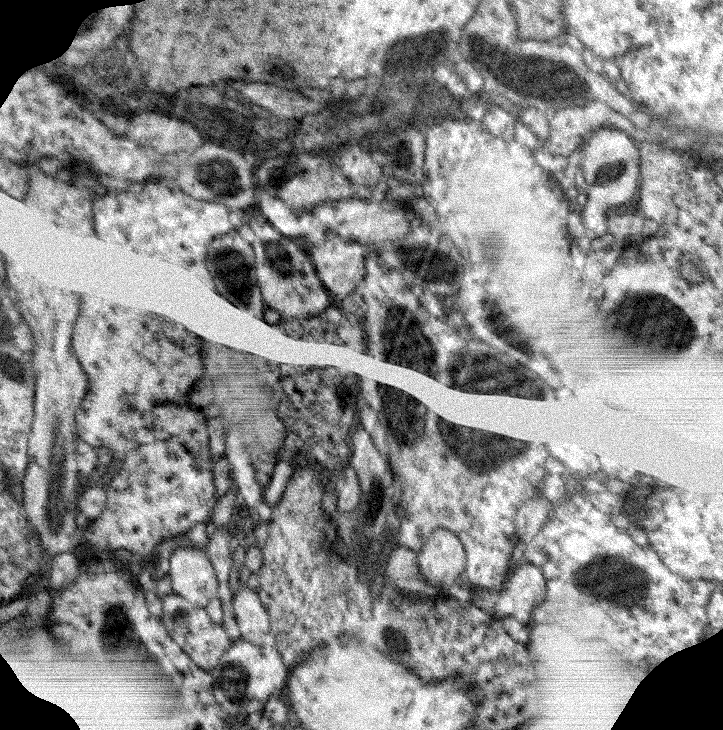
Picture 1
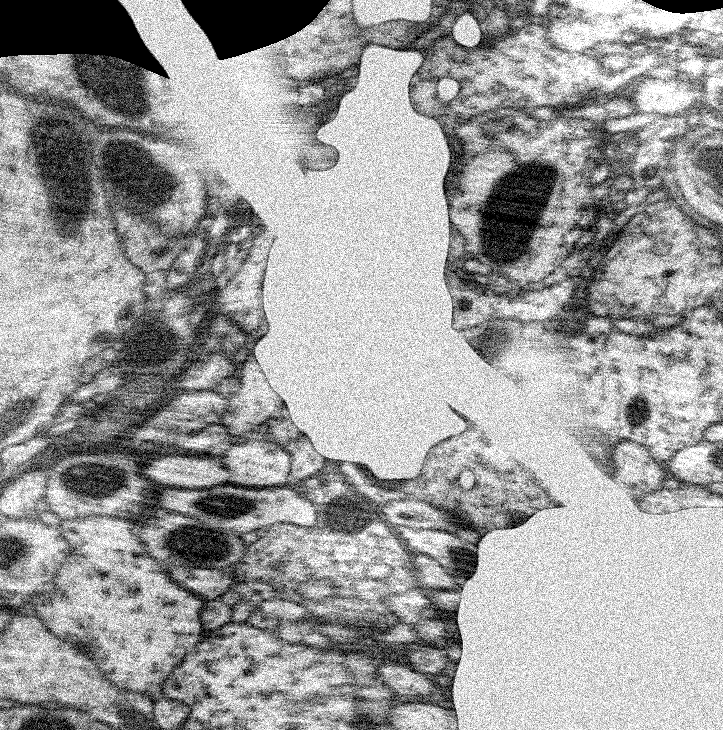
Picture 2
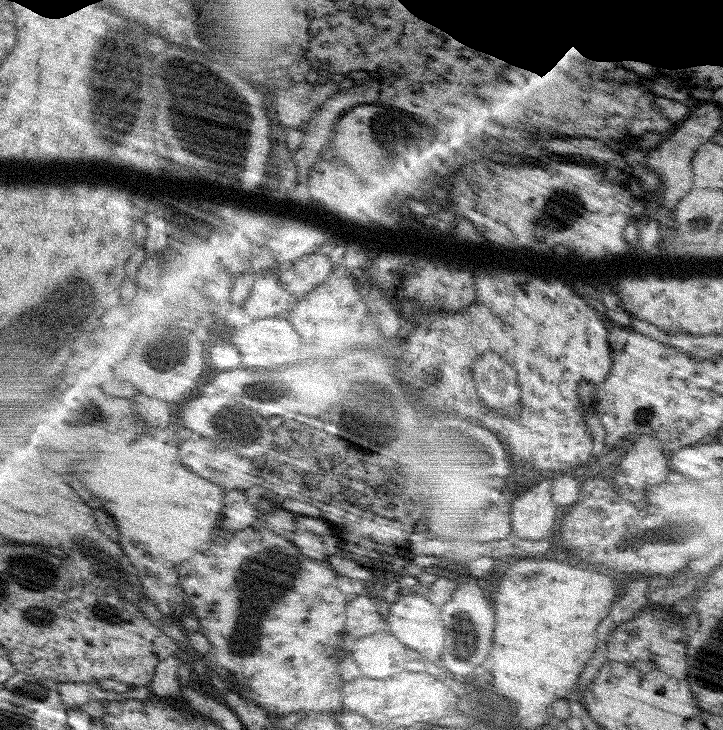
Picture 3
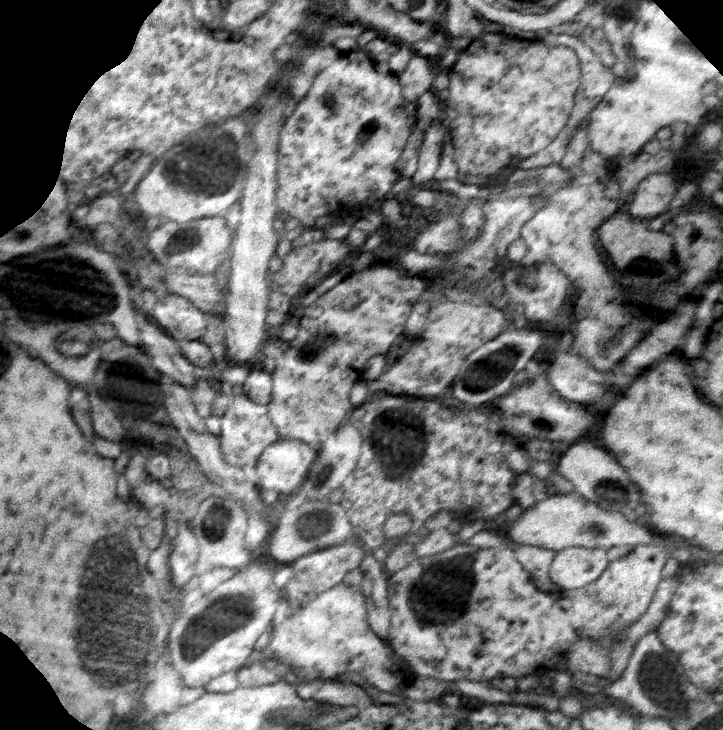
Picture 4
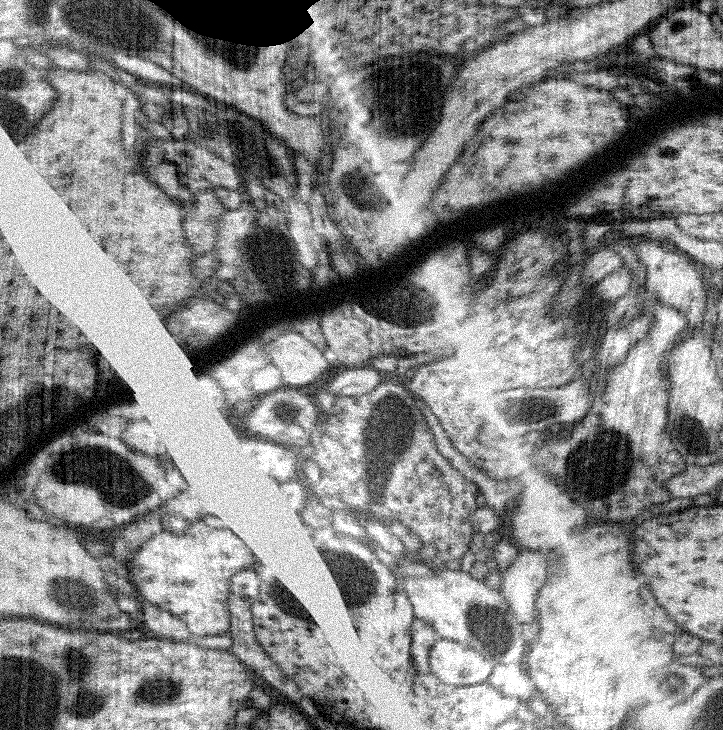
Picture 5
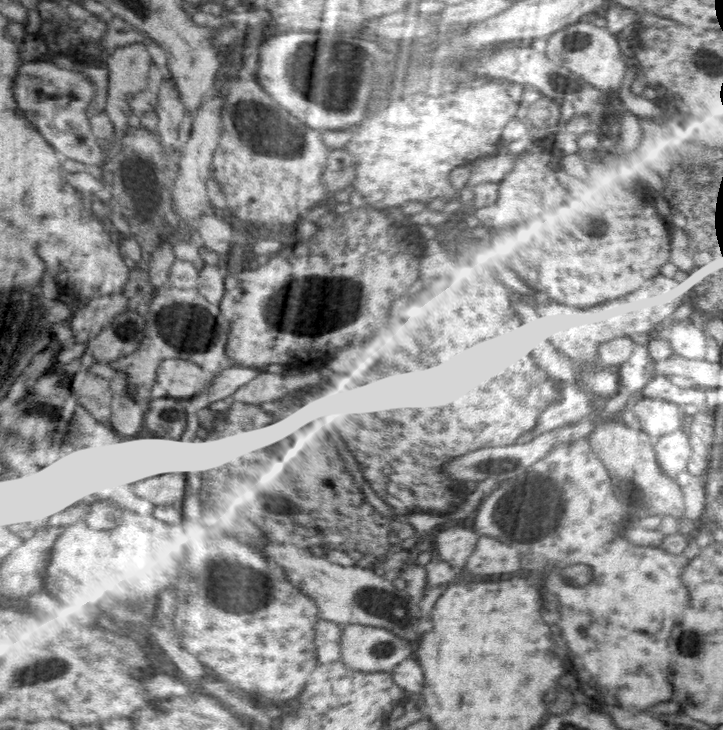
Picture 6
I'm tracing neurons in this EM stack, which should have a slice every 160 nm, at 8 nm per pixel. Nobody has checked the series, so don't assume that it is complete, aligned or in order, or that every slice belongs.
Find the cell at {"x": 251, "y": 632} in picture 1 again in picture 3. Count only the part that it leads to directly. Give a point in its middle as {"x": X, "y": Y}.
{"x": 411, "y": 619}

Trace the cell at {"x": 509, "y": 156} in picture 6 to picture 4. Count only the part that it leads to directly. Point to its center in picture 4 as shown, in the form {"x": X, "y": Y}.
{"x": 417, "y": 77}

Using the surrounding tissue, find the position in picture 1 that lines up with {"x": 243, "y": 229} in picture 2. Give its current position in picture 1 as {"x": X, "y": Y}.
{"x": 514, "y": 124}

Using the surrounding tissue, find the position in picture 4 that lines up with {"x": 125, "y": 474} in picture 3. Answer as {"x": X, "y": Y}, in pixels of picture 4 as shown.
{"x": 279, "y": 638}

